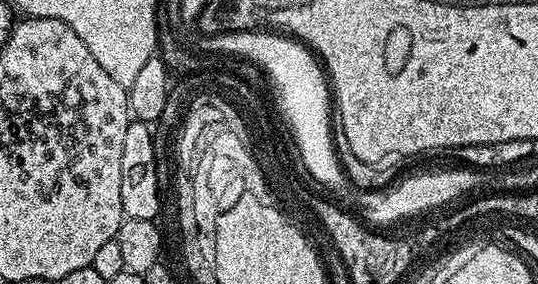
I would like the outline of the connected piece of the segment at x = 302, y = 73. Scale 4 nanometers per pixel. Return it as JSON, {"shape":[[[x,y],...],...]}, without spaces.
{"shape":[[[269,30],[206,36],[203,43],[209,52],[234,52],[237,56],[246,56],[269,75],[269,80],[281,99],[281,112],[289,123],[287,131],[302,156],[308,179],[318,180],[323,187],[330,188],[341,196],[351,192],[349,176],[341,166],[341,159],[337,157],[335,120],[331,115],[331,85],[320,59],[296,39],[285,34],[274,34]]]}

